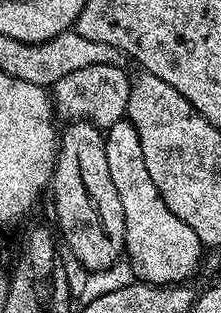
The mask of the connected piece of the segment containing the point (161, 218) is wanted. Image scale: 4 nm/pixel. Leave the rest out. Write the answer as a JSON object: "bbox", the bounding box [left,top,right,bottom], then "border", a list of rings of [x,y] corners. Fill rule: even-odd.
{"bbox":[104,119,203,285],"border":[[[122,119],[104,130],[104,137],[108,170],[111,171],[116,194],[123,205],[123,218],[126,220],[124,256],[129,257],[130,267],[141,276],[138,278],[142,282],[150,285],[176,285],[188,282],[188,277],[196,271],[197,264],[201,261],[203,246],[195,231],[191,231],[191,227],[187,227],[187,223],[183,223],[183,219],[179,219],[179,215],[175,215],[171,207],[163,203],[155,183],[151,183],[151,175],[147,175],[147,163],[143,163],[143,147],[139,147],[139,131],[135,131],[128,119]]]}

